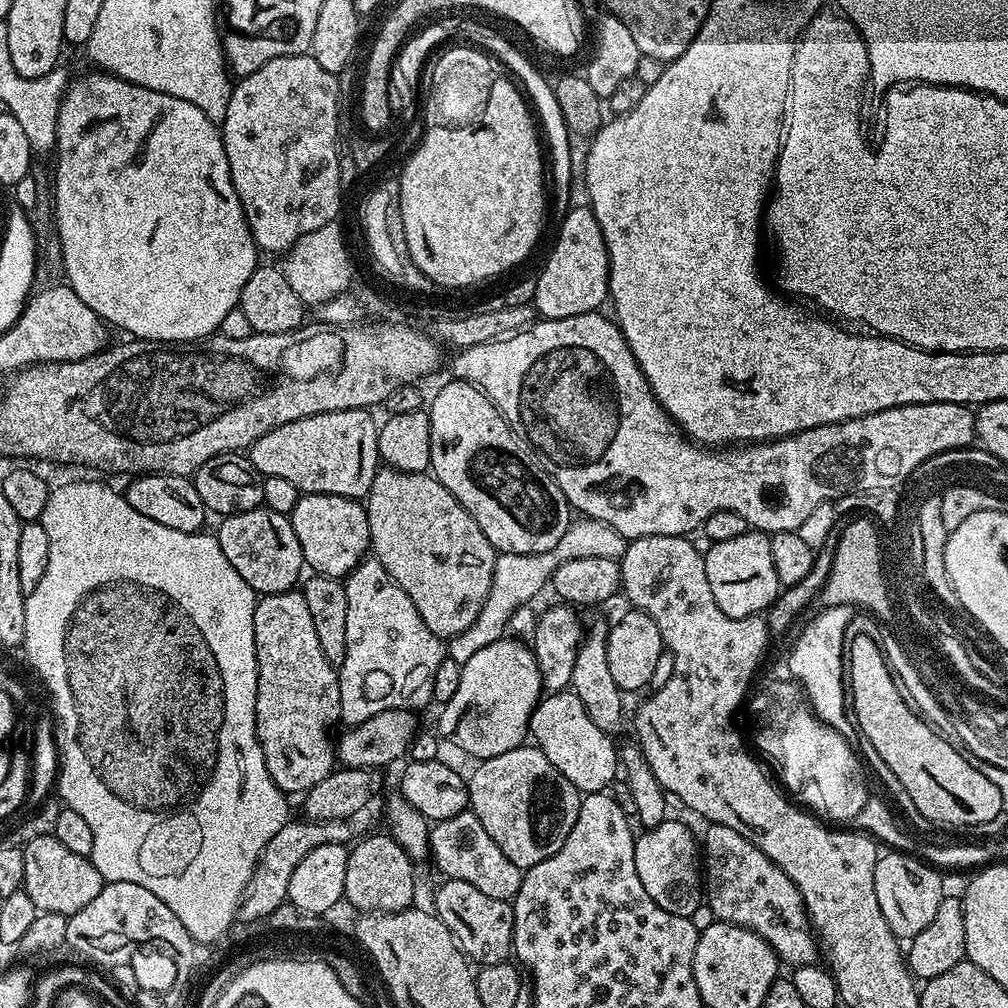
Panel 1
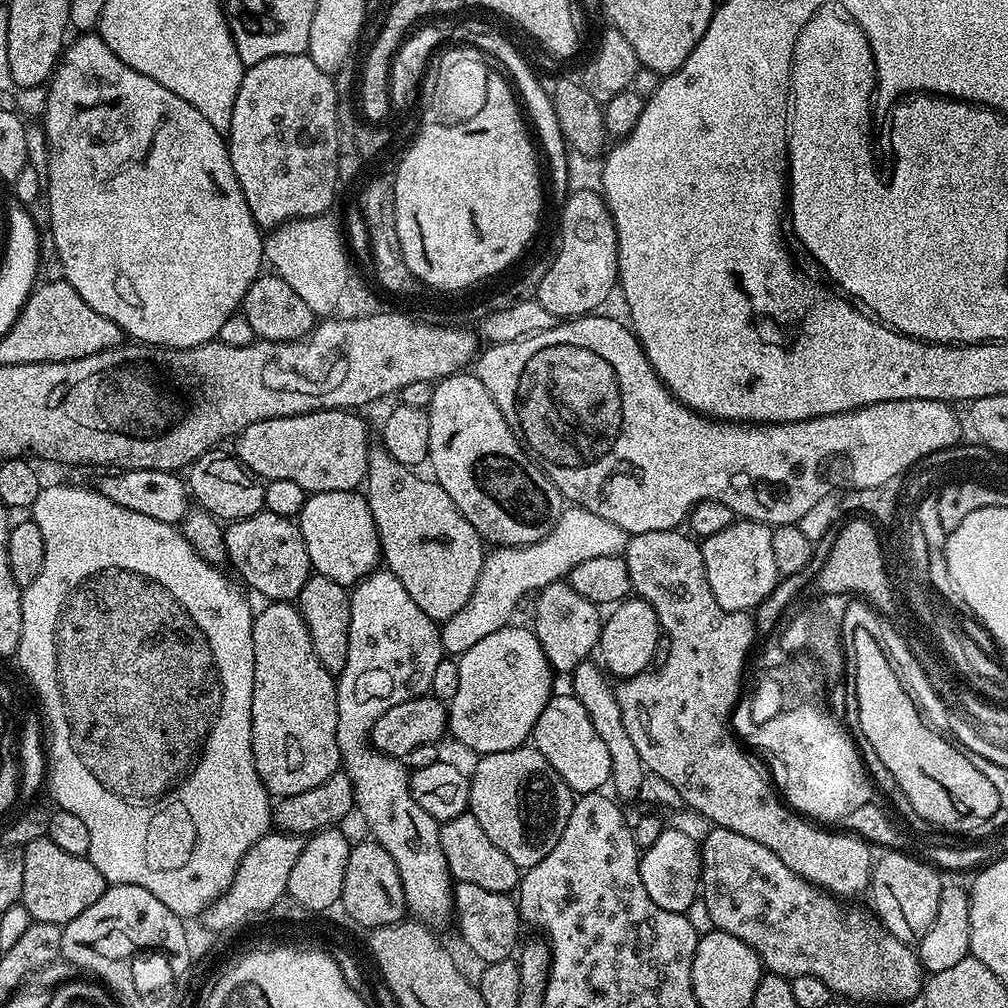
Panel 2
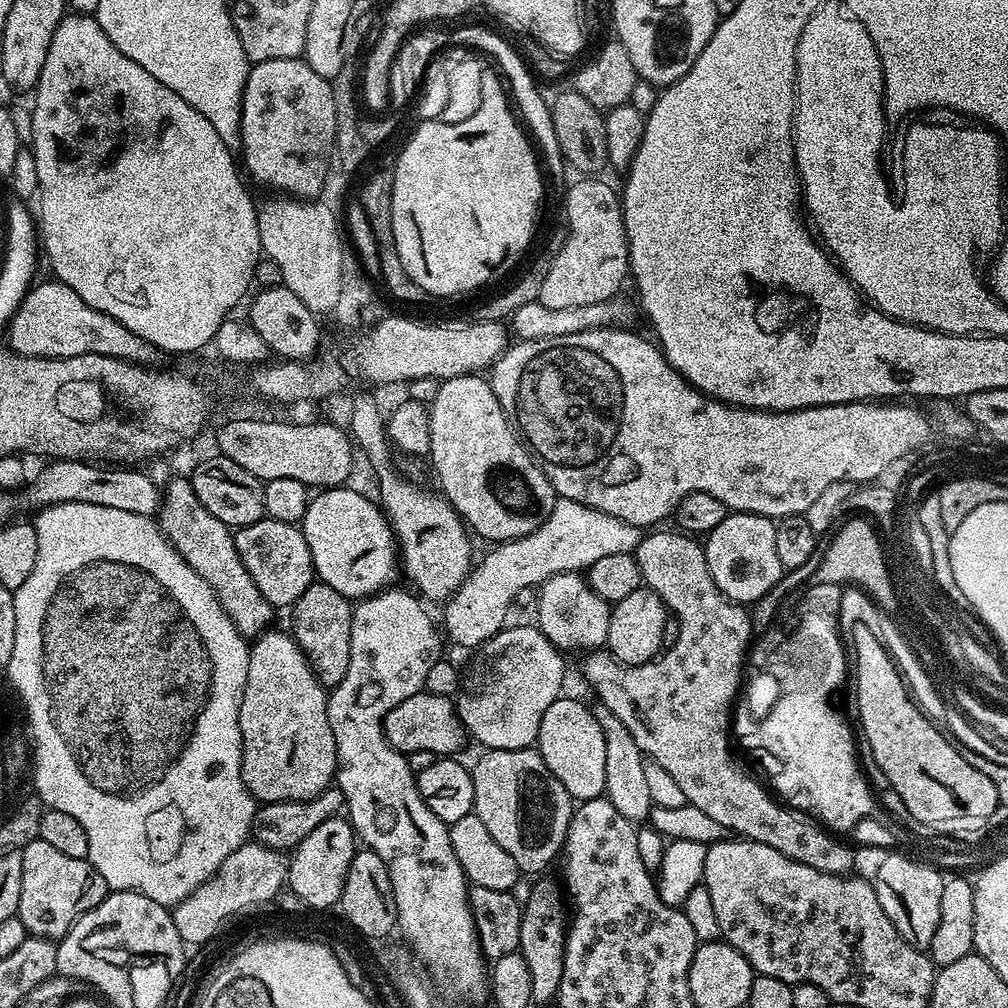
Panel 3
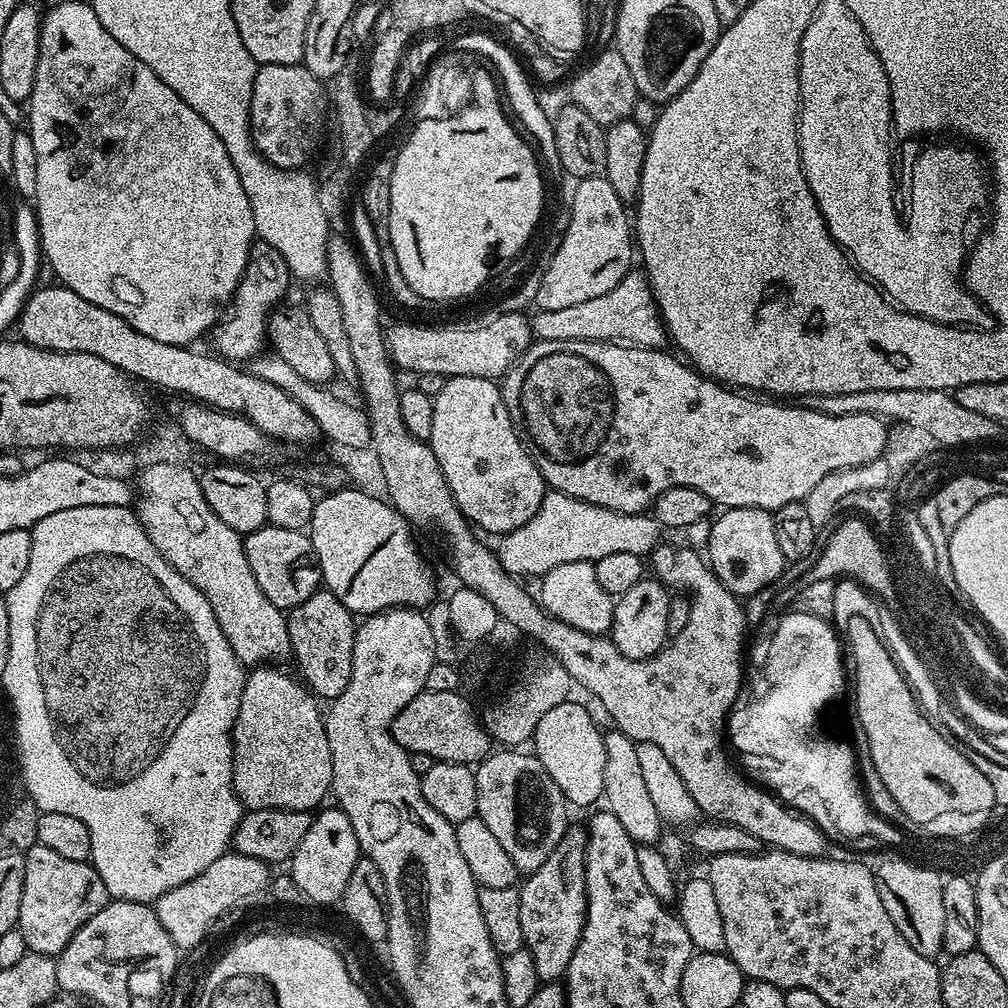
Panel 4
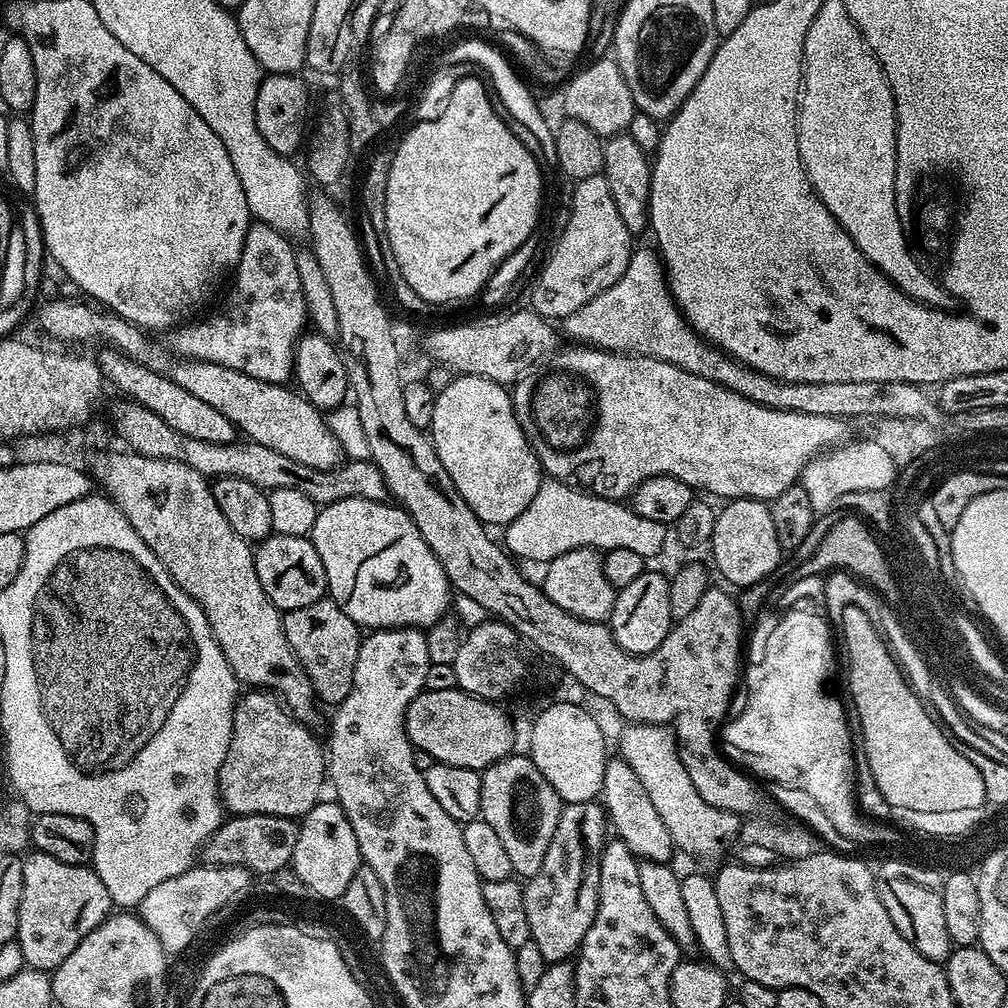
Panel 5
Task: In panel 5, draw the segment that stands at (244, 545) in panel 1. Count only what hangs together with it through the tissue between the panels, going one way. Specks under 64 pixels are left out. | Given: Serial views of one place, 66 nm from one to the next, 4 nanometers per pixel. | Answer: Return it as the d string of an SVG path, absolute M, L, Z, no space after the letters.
M267 536L255 545L254 555L258 582L262 582L266 598L270 598L270 602L274 602L281 613L325 599L328 591L326 566L322 566L322 558L318 558L318 550L308 536Z

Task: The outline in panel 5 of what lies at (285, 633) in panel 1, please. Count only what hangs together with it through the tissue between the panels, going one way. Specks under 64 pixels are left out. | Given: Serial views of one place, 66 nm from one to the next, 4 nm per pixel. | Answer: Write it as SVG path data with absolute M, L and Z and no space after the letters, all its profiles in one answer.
M248 690L248 692L239 697L234 710L234 718L232 719L232 733L230 734L230 746L226 750L226 758L222 762L222 770L220 771L220 803L229 813L245 816L246 814L270 814L271 816L290 816L293 818L302 818L313 808L315 804L321 803L322 796L320 791L323 790L324 784L326 788L326 752L316 741L316 736L312 733L313 729L309 725L301 724L287 708L284 707L281 697L267 690Z

